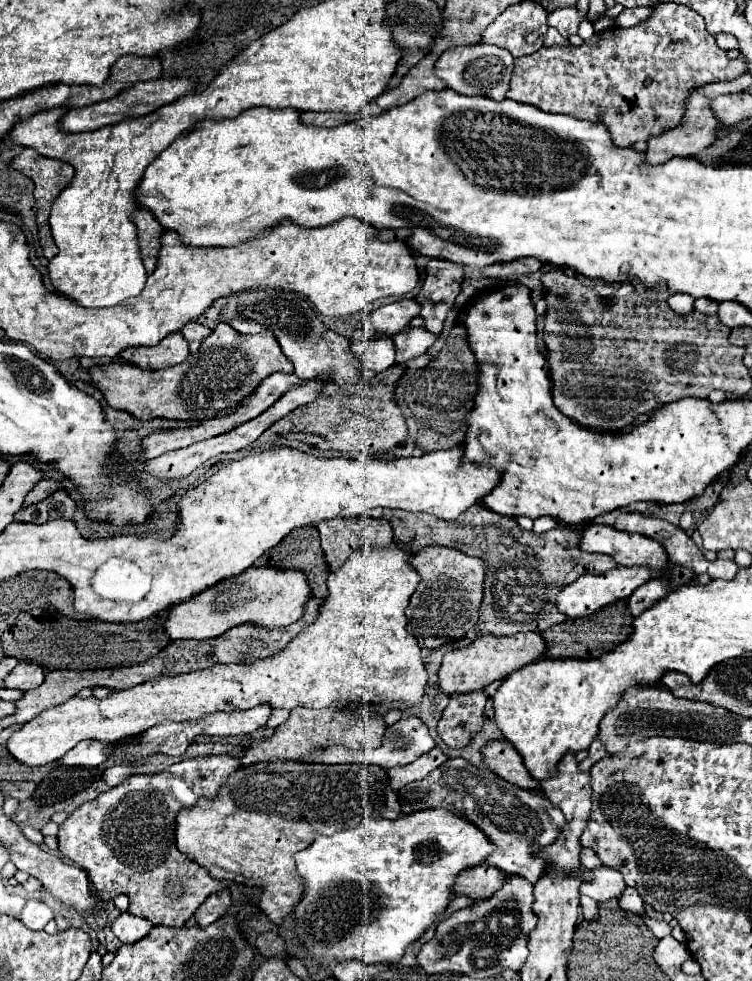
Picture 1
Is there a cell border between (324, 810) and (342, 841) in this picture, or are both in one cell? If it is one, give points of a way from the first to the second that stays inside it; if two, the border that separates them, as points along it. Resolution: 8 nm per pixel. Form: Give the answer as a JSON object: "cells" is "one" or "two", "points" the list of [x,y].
{"cells":"two","points":[[302,851],[302,849],[309,847],[314,842],[317,834],[330,836],[338,831],[358,826],[362,821],[375,819]]}

